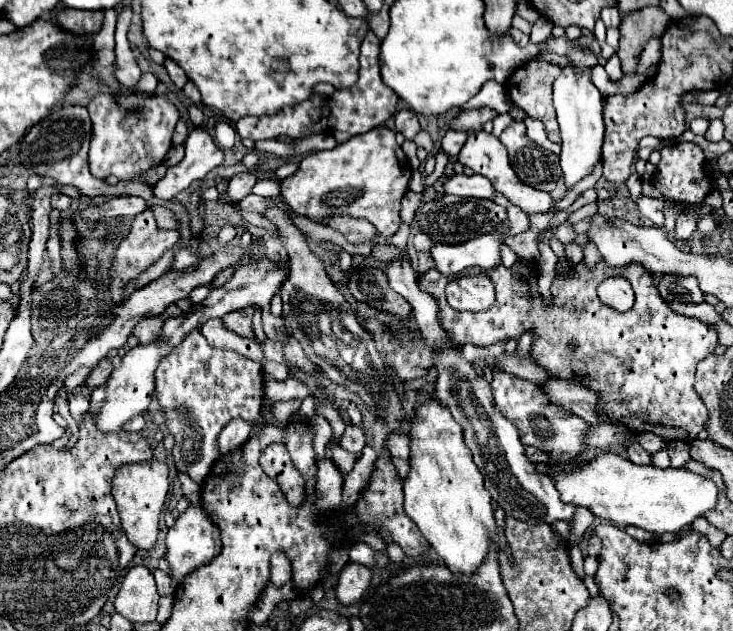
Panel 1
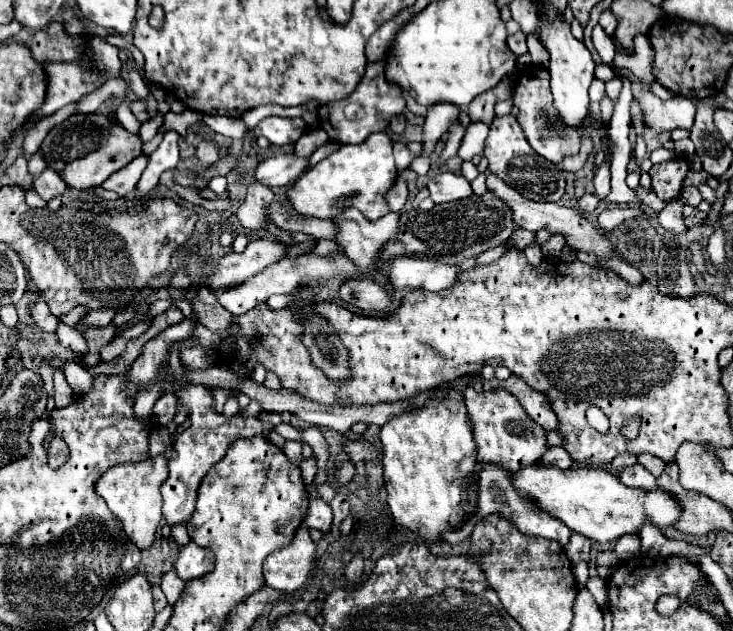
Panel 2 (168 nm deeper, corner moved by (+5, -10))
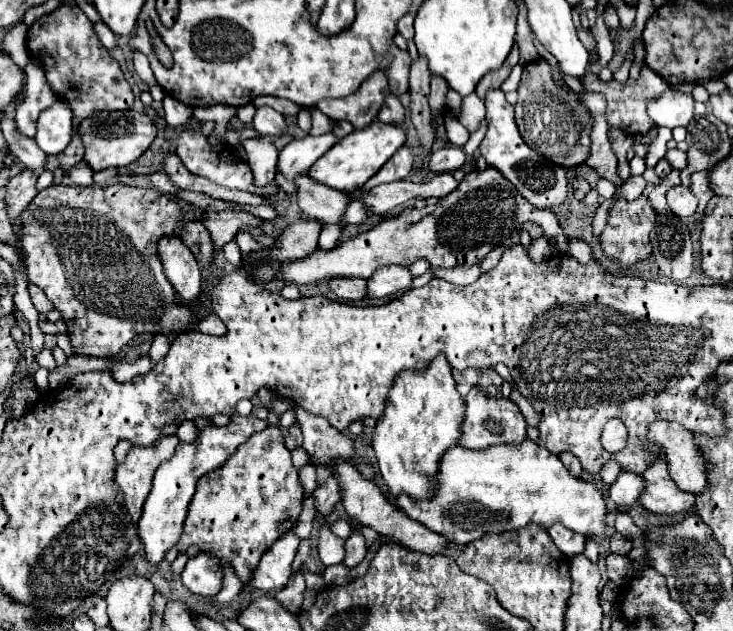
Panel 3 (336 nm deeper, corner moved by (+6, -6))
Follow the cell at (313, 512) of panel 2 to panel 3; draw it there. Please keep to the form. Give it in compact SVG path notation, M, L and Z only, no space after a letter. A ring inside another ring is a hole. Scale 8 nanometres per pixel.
M322 525L320 529L320 539L318 539L318 555L320 561L330 567L330 565L338 565L344 559L344 539L338 539L336 535L332 535L330 525Z

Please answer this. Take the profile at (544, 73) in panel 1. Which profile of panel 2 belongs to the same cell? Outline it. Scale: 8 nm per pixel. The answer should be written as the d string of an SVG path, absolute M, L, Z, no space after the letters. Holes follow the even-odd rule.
M529 65L523 67L517 75L515 87L513 87L513 103L519 111L528 106L530 113L517 115L517 120L523 130L525 137L533 149L539 155L549 159L551 163L559 163L565 155L576 155L581 146L581 133L563 129L561 121L557 119L557 111L553 107L553 97L549 91L549 71L541 65ZM526 115L526 116L525 116Z

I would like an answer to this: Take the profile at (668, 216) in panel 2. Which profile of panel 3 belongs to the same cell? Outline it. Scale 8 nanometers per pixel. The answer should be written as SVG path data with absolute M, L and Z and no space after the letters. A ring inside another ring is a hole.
M678 185L678 187L672 187L668 193L666 193L666 199L668 199L668 207L674 215L680 215L680 217L692 217L696 213L696 207L698 207L698 199L692 195L692 191L684 185Z

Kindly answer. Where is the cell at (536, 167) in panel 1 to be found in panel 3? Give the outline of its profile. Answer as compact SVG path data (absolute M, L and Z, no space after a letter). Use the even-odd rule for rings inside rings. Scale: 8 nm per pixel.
M502 89L488 91L484 97L486 105L486 121L488 121L488 133L480 145L482 157L490 167L496 167L508 181L516 185L520 195L530 201L538 209L552 209L558 207L566 201L568 195L568 181L566 181L566 171L564 167L558 167L532 151L520 137L518 127L514 123L514 107L506 101Z

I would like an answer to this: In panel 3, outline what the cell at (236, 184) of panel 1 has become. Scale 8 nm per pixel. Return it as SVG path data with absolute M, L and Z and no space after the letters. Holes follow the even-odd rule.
M328 131L328 135L318 135L318 137L306 135L302 139L296 139L296 141L288 143L280 151L278 171L286 179L294 181L296 175L306 173L316 159L320 159L328 149L332 149L336 141L338 141L336 135L332 131Z

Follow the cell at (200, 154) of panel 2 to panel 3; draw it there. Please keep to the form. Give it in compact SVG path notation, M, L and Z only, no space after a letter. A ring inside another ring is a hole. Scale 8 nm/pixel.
M216 104L210 107L196 107L193 117L199 121L213 121L216 131L210 135L212 143L224 143L224 133L228 129L230 120L236 115L237 109L232 106Z

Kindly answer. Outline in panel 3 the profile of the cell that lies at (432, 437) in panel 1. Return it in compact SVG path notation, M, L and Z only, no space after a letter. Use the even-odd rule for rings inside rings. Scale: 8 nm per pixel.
M438 355L422 373L402 371L396 375L396 383L388 393L388 407L384 409L384 415L376 421L372 435L372 449L376 453L378 469L392 497L408 493L412 499L430 499L434 495L436 489L434 477L438 471L438 461L446 449L458 445L462 415L464 415L464 399L456 391L456 383L452 379L452 367L444 359L444 355Z

